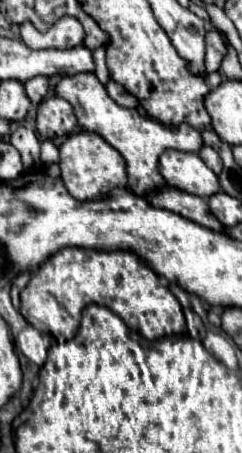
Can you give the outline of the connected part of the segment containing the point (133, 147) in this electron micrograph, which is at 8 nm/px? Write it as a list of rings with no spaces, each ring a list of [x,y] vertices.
[[[79,73],[79,75],[71,75],[71,77],[63,77],[55,89],[55,95],[67,99],[77,115],[79,127],[83,131],[91,131],[101,135],[111,147],[115,147],[127,165],[127,187],[139,195],[139,197],[147,197],[153,191],[157,191],[159,187],[163,187],[163,177],[159,175],[157,169],[157,159],[165,149],[179,149],[179,151],[189,151],[189,153],[199,153],[199,149],[203,147],[203,139],[201,133],[195,131],[191,125],[183,123],[179,127],[167,127],[151,117],[141,115],[137,109],[125,109],[121,105],[117,105],[105,91],[105,87],[99,83],[99,79],[91,73]]]

